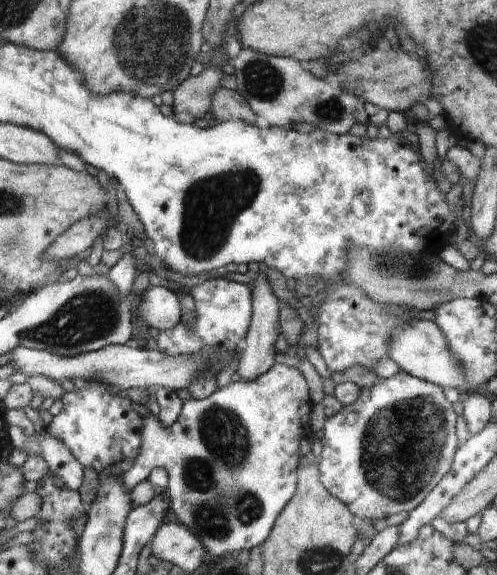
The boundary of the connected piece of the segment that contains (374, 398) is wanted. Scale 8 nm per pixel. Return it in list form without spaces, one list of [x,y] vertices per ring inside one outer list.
[[[402,370],[390,378],[380,378],[376,384],[362,387],[353,403],[343,405],[334,416],[324,421],[322,452],[318,457],[323,485],[358,519],[384,520],[398,512],[411,513],[438,488],[452,466],[460,445],[456,437],[457,418],[441,386]]]

